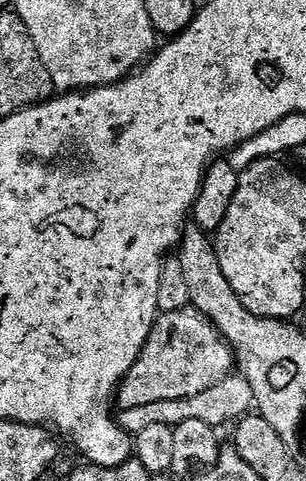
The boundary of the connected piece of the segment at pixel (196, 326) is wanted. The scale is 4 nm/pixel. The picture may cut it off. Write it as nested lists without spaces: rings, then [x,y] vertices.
[[[184,307],[166,316],[165,313],[158,315],[154,320],[139,358],[117,386],[115,401],[121,412],[136,410],[151,402],[191,398],[220,384],[234,371],[235,357],[217,329],[195,308]]]

